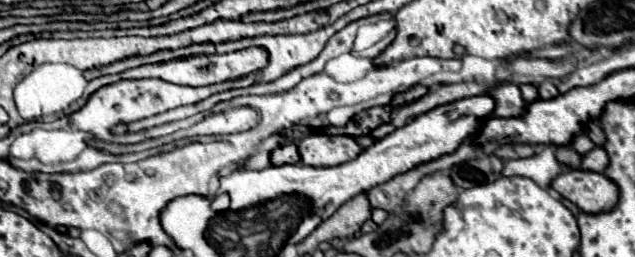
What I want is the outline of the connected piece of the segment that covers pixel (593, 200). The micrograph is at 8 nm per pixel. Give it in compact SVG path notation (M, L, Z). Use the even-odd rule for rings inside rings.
M571 170L557 176L551 188L573 202L585 214L609 212L619 200L617 184L599 172Z

